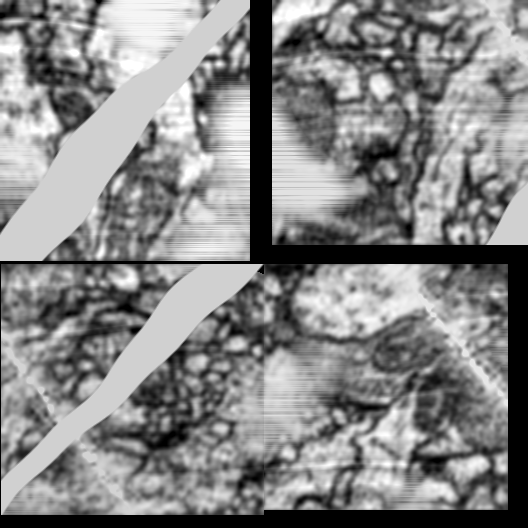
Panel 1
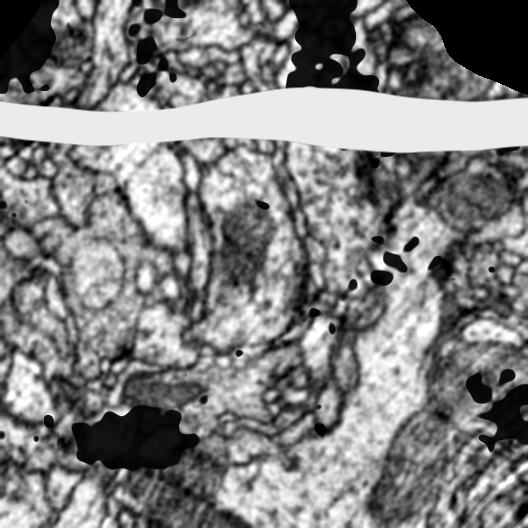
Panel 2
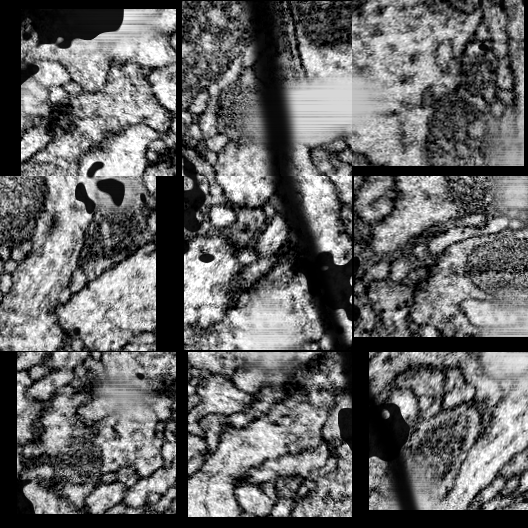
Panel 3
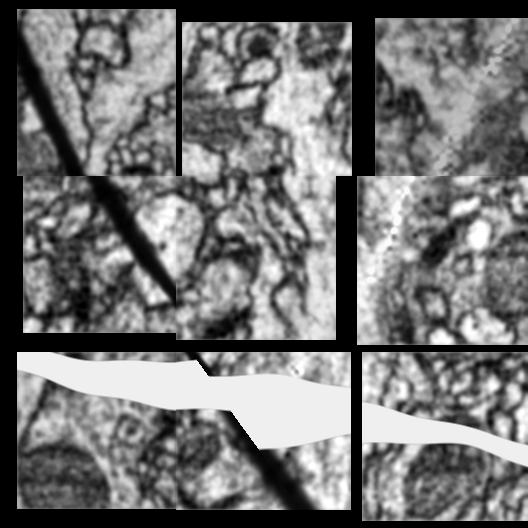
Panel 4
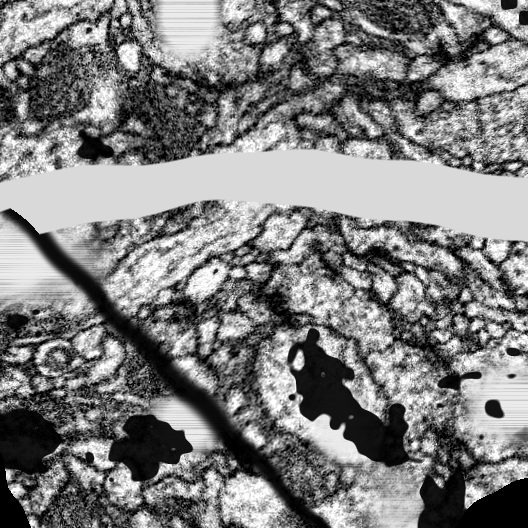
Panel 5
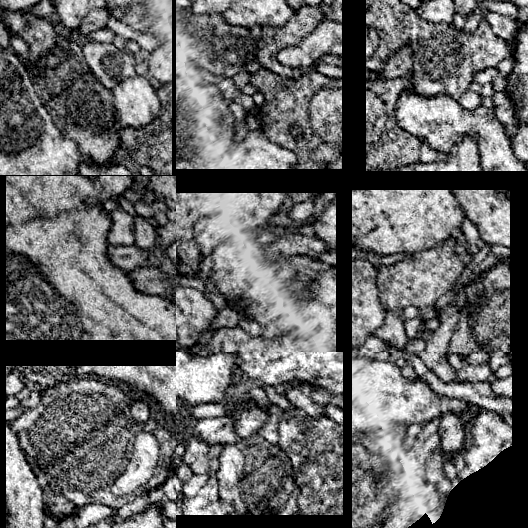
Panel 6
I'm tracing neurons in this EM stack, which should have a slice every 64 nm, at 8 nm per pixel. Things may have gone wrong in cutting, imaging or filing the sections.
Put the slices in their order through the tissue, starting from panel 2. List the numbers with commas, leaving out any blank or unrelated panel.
2, 6, 3, 5, 1, 4

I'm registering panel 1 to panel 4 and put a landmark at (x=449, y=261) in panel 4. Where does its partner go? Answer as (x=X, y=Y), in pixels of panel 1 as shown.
(x=358, y=152)

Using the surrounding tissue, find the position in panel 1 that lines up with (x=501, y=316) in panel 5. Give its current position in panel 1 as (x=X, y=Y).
(x=210, y=353)

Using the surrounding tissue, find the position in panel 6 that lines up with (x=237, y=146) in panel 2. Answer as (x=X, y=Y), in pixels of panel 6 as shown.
(x=380, y=316)

